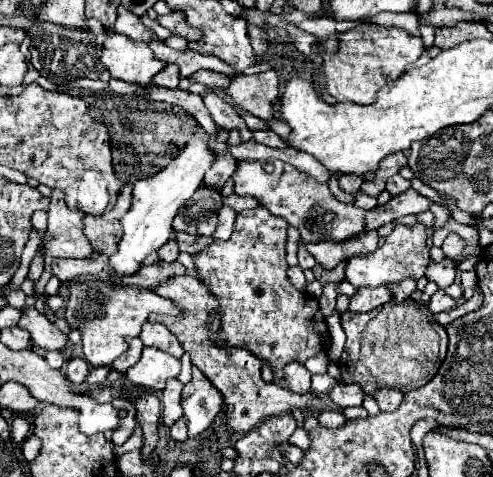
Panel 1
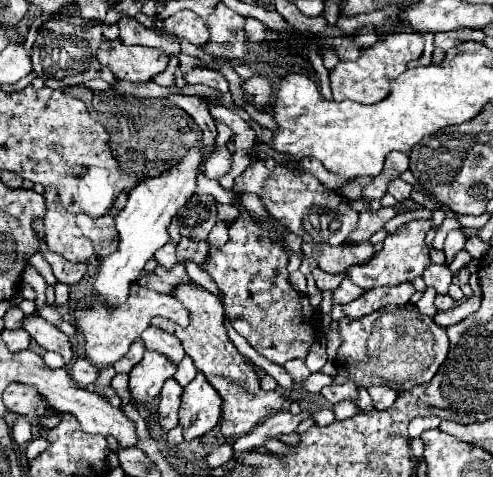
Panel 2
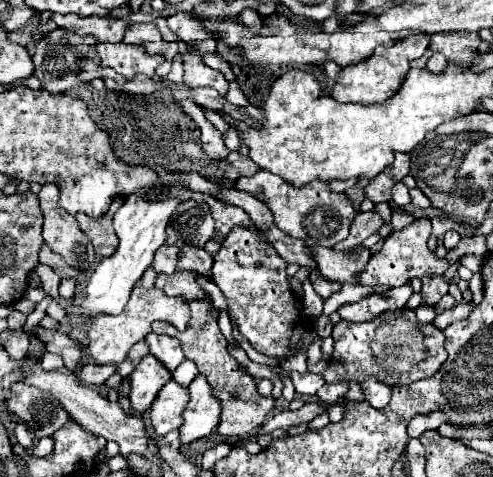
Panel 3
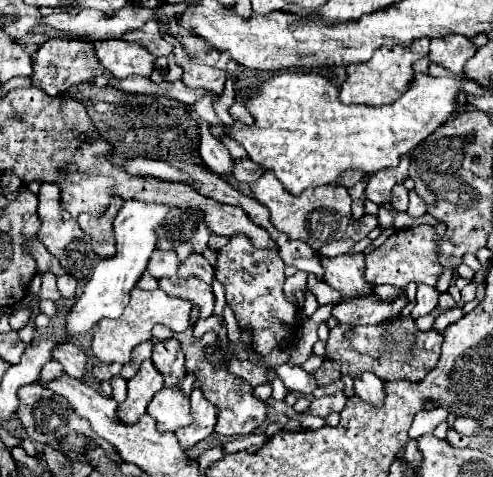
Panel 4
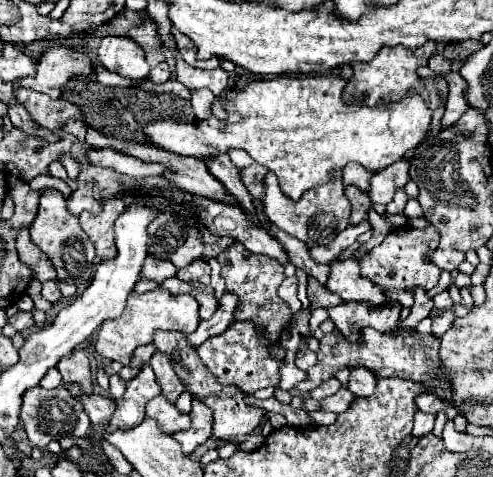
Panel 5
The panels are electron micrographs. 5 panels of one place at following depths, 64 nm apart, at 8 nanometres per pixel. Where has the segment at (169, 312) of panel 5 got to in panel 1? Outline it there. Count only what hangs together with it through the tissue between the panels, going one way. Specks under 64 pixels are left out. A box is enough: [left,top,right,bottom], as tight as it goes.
[64,280,180,366]

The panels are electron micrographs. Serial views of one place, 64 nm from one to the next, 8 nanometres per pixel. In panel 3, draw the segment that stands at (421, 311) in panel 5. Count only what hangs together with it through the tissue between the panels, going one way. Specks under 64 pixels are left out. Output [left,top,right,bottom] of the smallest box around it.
[422,276,450,306]

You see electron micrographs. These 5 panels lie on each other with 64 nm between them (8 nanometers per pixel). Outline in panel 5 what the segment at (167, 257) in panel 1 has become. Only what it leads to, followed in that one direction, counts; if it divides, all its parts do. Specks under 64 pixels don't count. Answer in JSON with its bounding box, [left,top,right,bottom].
[142,256,176,284]

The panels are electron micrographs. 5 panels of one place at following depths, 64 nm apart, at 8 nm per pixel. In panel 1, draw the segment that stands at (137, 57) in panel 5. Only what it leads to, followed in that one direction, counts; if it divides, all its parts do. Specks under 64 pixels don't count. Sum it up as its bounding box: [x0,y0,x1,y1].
[100,34,166,84]

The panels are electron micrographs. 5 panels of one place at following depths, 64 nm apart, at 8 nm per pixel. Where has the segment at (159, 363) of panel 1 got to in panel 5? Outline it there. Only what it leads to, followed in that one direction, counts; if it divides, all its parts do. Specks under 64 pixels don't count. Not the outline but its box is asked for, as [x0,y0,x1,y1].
[108,364,160,430]

